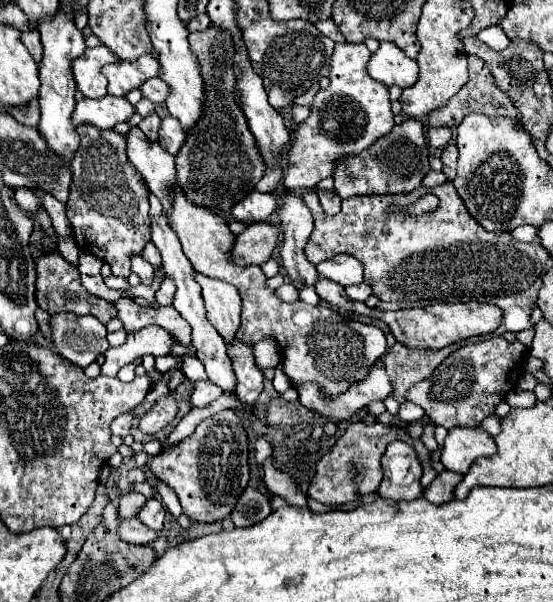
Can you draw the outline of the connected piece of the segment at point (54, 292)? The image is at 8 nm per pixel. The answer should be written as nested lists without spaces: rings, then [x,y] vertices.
[[[50,253],[50,255],[42,255],[36,261],[36,299],[38,305],[54,315],[54,313],[62,313],[62,311],[72,311],[76,315],[94,315],[100,323],[108,323],[110,319],[114,319],[118,315],[116,307],[110,301],[104,301],[92,293],[88,293],[84,289],[84,285],[80,283],[80,271],[76,265],[70,265],[60,253]]]

